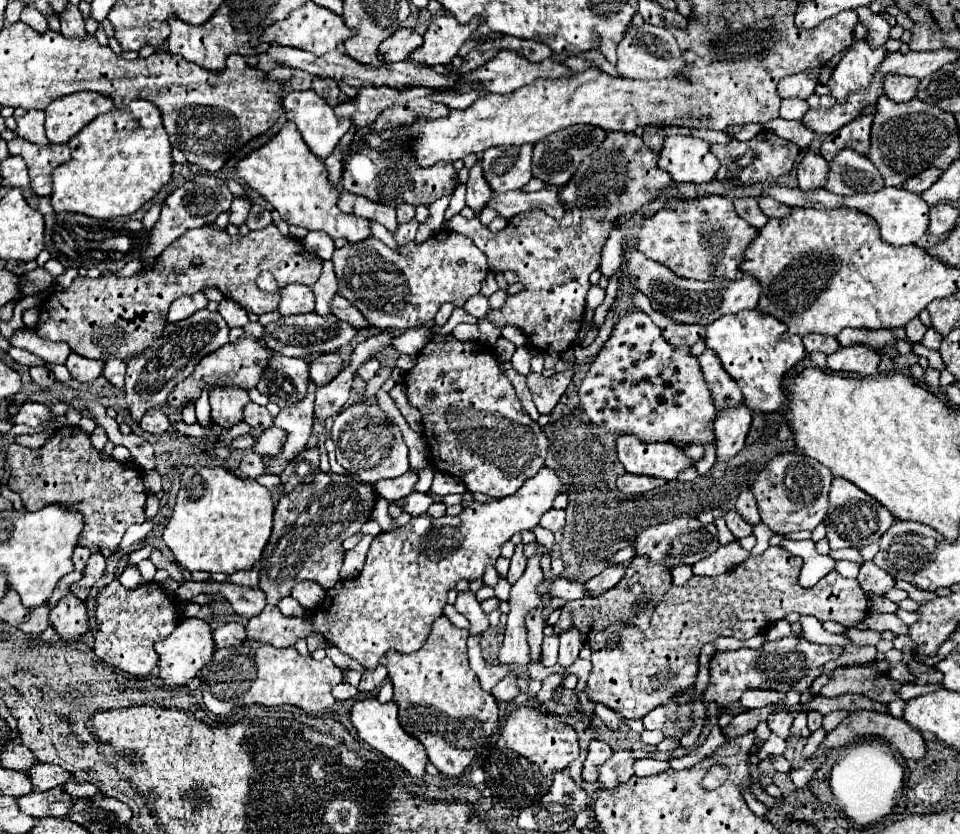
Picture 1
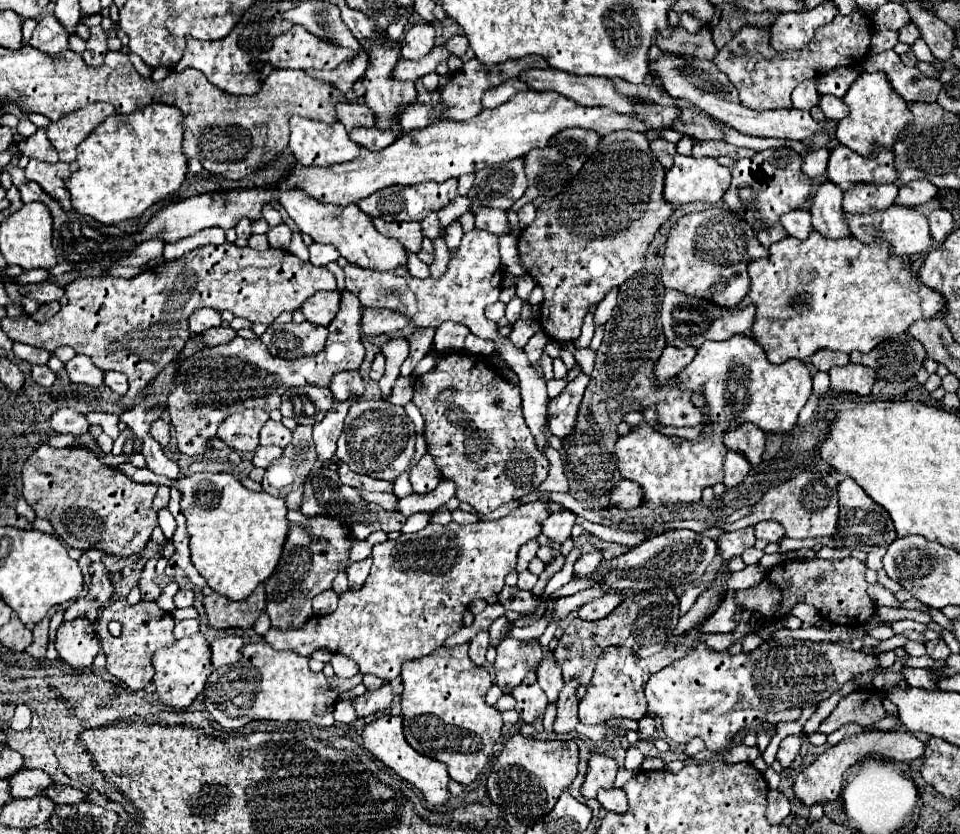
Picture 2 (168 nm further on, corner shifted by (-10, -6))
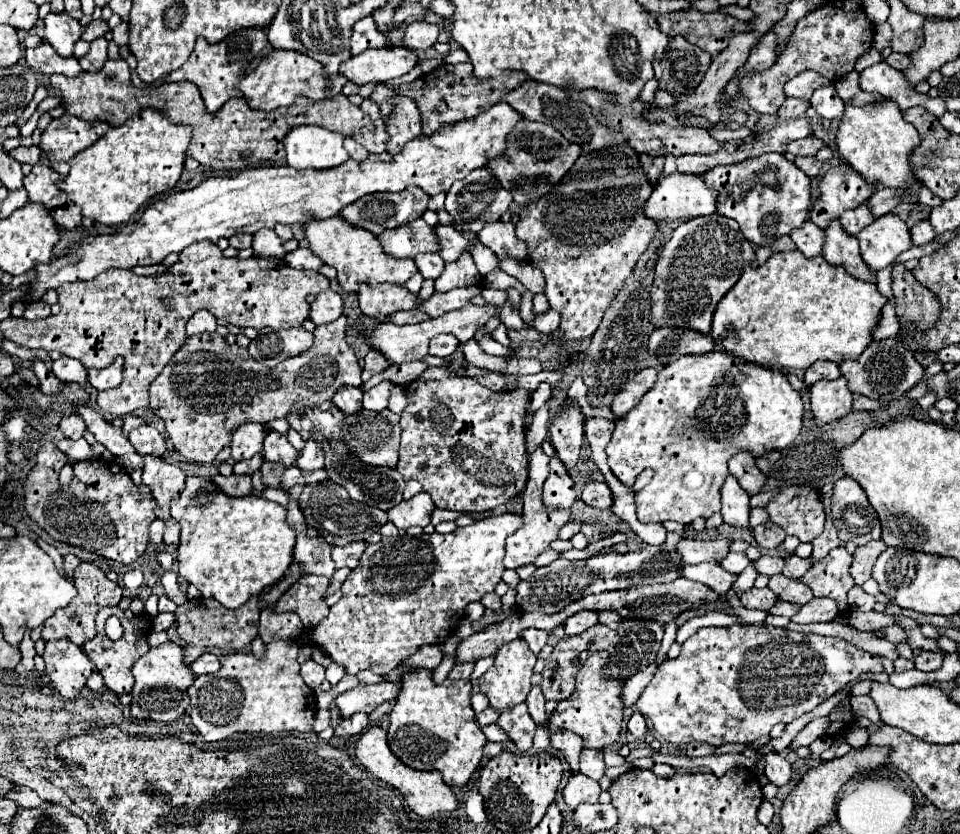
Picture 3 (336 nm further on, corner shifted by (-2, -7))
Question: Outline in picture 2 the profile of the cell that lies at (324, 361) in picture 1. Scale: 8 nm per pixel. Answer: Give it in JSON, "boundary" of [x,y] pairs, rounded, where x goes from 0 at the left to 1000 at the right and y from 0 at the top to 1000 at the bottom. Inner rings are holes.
{"boundary":[[[359,445],[359,447],[351,447],[351,452],[347,452],[345,469],[351,481],[361,481],[361,478],[376,476],[380,471],[380,462],[378,462],[374,445]]]}

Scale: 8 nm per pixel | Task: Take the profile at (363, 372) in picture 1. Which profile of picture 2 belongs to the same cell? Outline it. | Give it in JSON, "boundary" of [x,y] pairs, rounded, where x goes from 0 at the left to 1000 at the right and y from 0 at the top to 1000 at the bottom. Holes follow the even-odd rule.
{"boundary":[[[393,423],[393,428],[391,428],[391,433],[389,433],[389,440],[386,440],[384,452],[386,452],[389,457],[395,457],[395,454],[399,452],[399,447],[401,447],[401,428],[399,428],[399,423]]]}

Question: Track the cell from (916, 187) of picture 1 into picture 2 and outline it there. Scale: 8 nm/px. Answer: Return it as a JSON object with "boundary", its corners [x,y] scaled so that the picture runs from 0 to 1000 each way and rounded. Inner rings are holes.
{"boundary":[[[949,217],[945,222],[936,224],[932,246],[943,246],[943,248],[955,248],[966,241],[970,241],[976,234],[976,224],[968,217]]]}

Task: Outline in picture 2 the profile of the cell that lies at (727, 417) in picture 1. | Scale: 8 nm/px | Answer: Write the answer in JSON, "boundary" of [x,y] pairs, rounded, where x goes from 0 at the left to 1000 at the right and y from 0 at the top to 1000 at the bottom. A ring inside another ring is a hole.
{"boundary":[[[759,541],[755,548],[755,584],[757,586],[766,586],[768,582],[772,582],[780,567],[782,558],[780,553],[776,553],[776,548],[772,548],[770,543]]]}

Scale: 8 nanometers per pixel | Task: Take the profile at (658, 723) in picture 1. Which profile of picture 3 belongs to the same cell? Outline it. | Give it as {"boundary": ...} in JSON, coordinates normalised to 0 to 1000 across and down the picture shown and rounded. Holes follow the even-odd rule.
{"boundary":[[[661,854],[661,856],[655,861],[653,873],[655,873],[655,878],[657,878],[661,885],[672,885],[672,880],[674,880],[674,866],[672,866],[672,861],[670,861],[666,854]]]}

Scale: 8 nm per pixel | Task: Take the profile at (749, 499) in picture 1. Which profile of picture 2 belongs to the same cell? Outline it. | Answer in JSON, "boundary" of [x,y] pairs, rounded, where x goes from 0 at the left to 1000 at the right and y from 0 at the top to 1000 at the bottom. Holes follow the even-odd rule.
{"boundary":[[[793,625],[786,629],[786,641],[789,641],[789,646],[809,651],[811,646],[818,644],[818,634],[809,625]]]}

